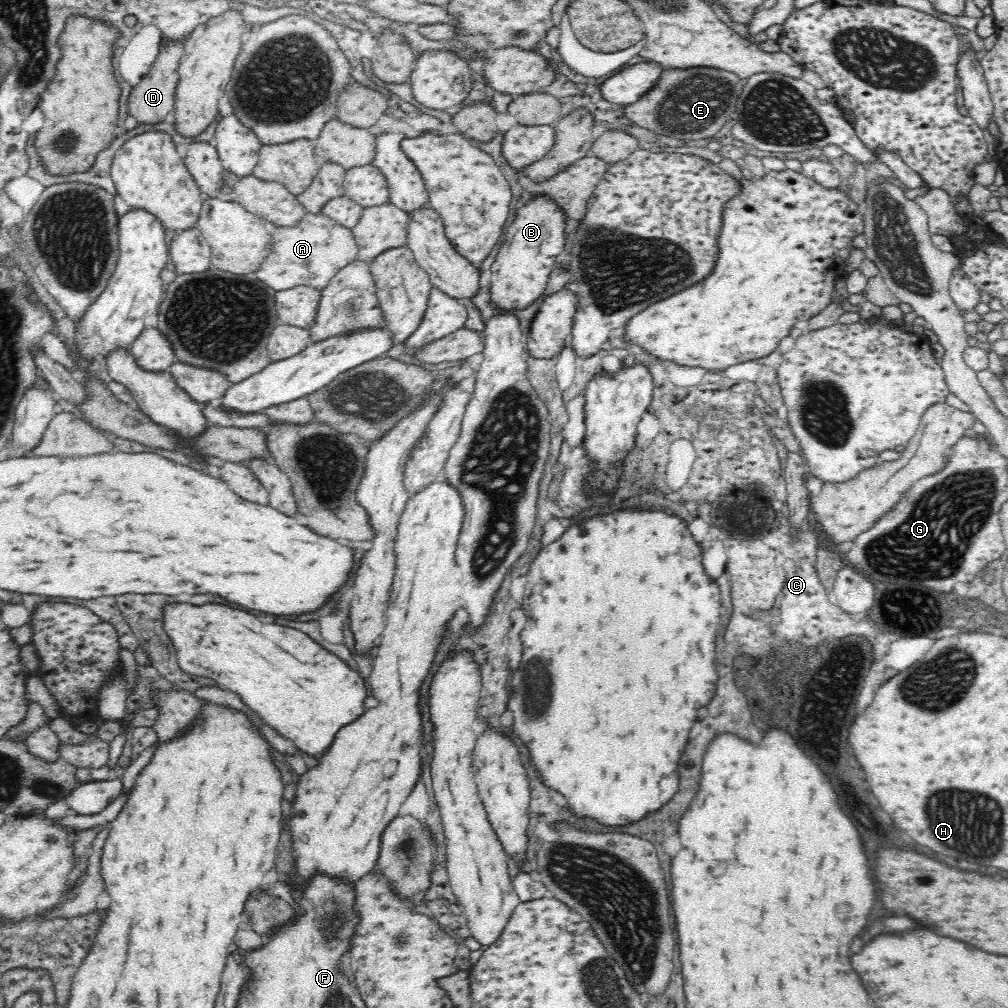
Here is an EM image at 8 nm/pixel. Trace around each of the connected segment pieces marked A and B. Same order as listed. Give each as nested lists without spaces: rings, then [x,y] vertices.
[[[307,212],[297,225],[275,228],[270,254],[266,256],[260,270],[254,272],[258,280],[266,282],[275,291],[288,290],[302,284],[322,290],[340,268],[357,259],[359,246],[351,228],[342,226],[322,212]]]
[[[530,193],[520,201],[515,219],[505,228],[504,243],[498,248],[496,260],[489,268],[489,293],[498,309],[520,310],[544,294],[550,273],[556,266],[556,256],[562,254],[568,244],[566,222],[567,216],[561,206],[545,194]]]

